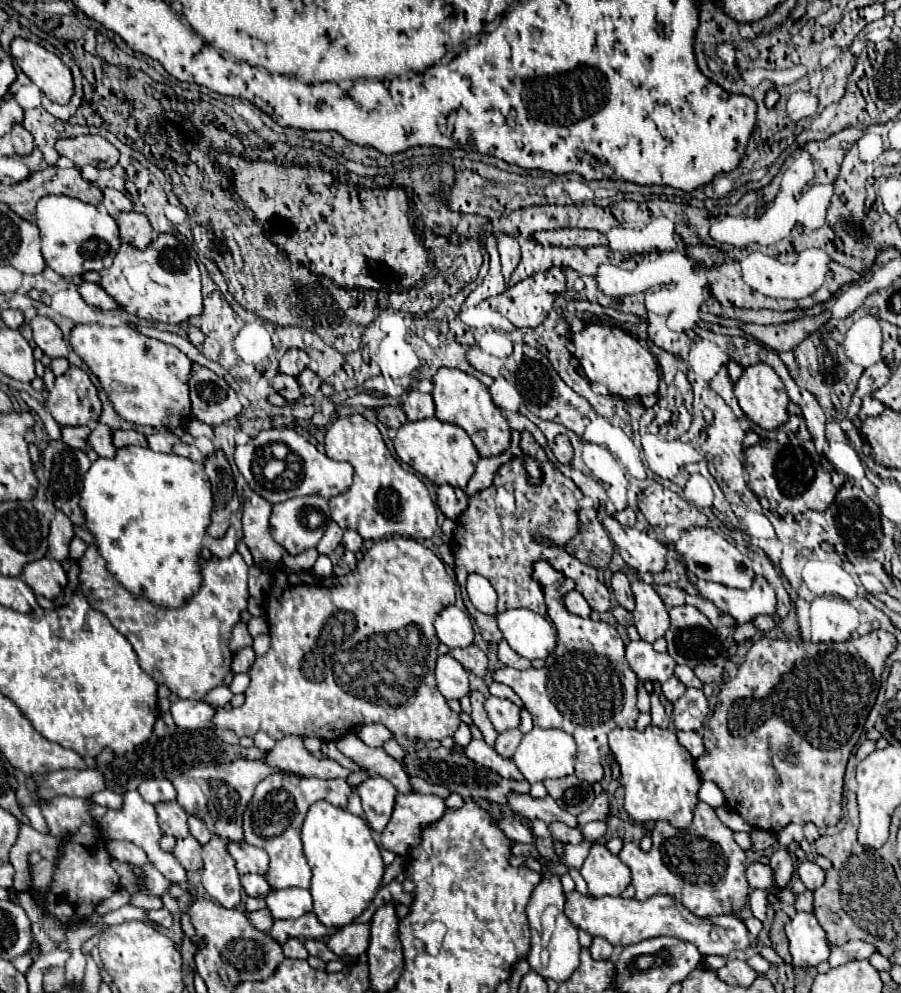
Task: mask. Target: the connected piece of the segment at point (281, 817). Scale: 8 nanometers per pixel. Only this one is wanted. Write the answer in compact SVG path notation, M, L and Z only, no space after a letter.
M272 773L258 783L256 793L244 811L244 841L268 853L270 865L268 865L266 879L272 889L310 887L312 873L300 843L302 821L312 803L328 801L336 807L346 809L350 795L352 795L352 787L344 779L306 779L306 777L296 777L286 773Z

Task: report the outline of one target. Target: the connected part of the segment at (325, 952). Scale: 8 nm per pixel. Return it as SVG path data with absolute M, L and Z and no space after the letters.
M308 939L308 941L304 941L304 945L306 945L306 949L308 949L310 955L320 957L320 959L326 961L326 963L340 959L336 953L332 953L332 951L328 949L328 945L326 945L322 939Z

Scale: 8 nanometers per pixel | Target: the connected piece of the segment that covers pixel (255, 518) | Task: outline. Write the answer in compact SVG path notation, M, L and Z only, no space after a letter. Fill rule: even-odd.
M246 487L244 489L244 515L242 515L244 543L252 551L258 567L264 559L280 565L280 557L286 555L284 549L280 549L280 545L276 545L276 541L272 539L268 519L270 519L270 503Z

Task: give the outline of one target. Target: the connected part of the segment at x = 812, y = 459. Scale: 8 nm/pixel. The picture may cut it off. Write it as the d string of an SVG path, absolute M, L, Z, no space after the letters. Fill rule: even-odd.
M762 439L746 449L744 465L748 469L748 485L758 497L770 501L770 509L784 513L804 513L808 509L826 511L836 497L836 487L830 481L830 471L824 467L822 457L816 453L812 441L798 441L798 445L780 445L774 439Z

